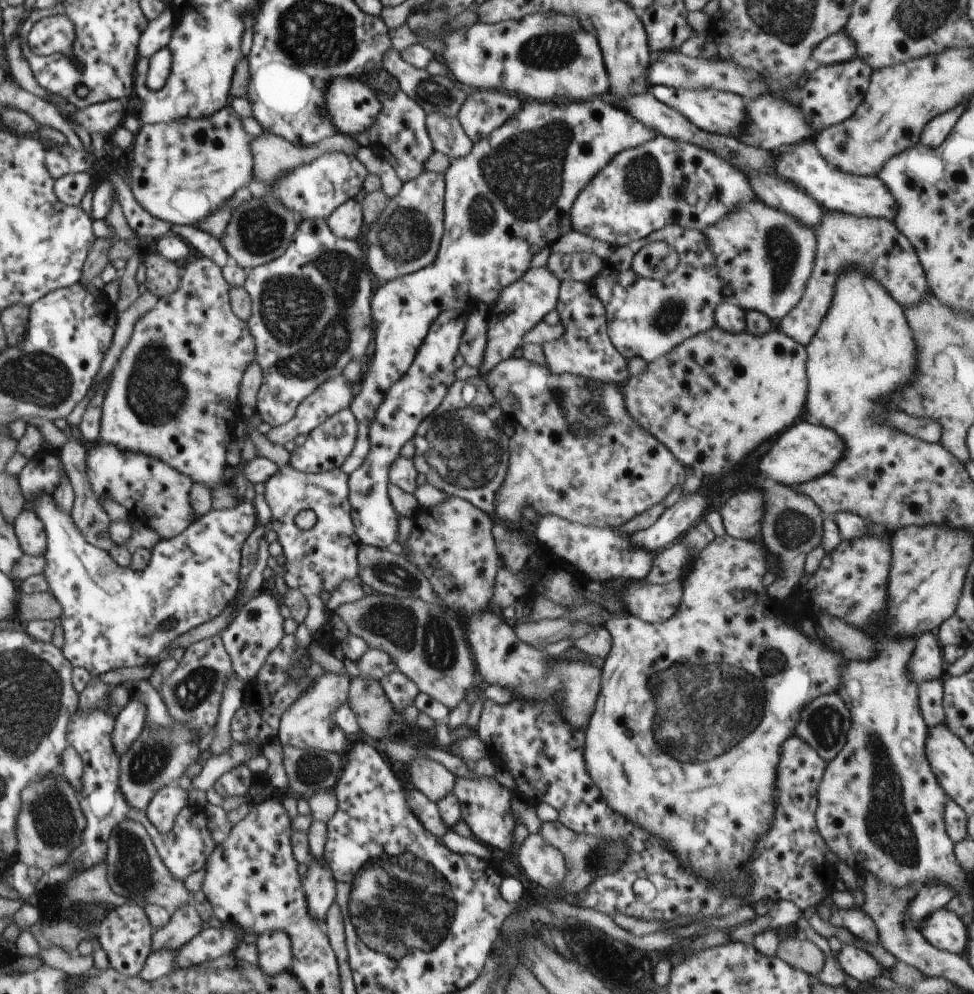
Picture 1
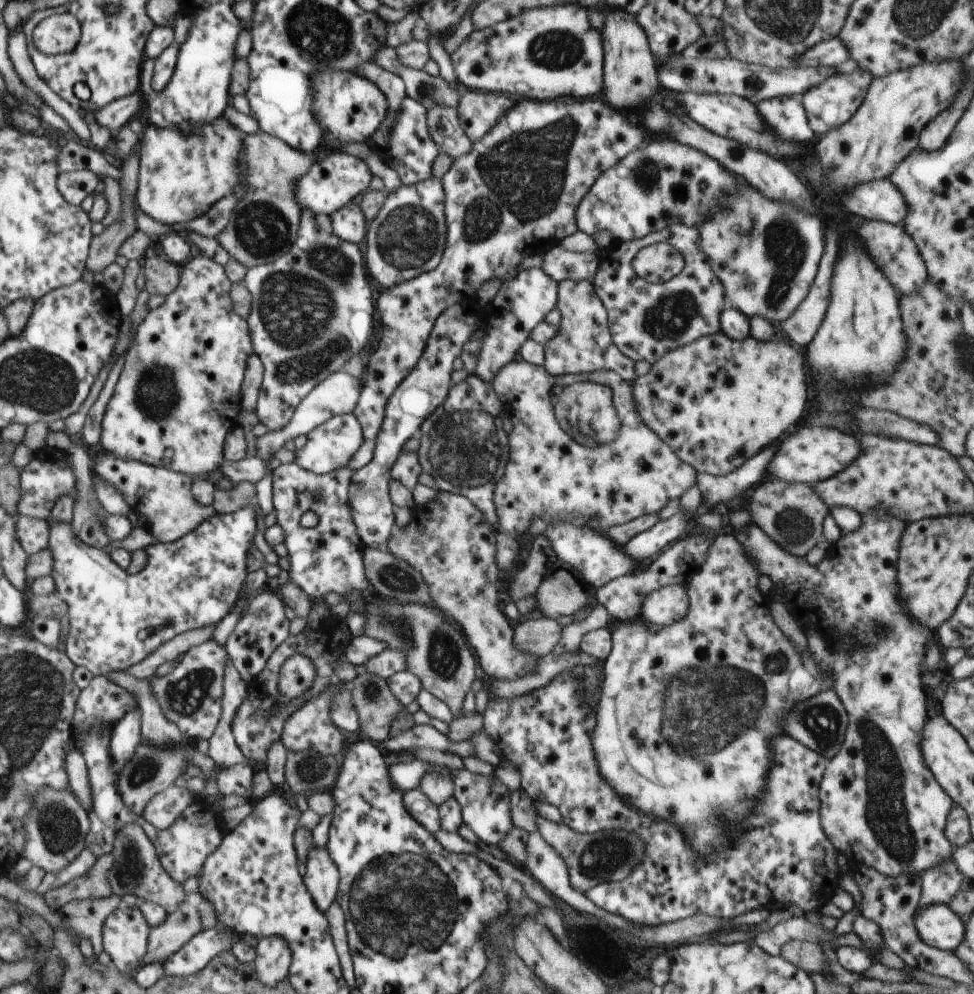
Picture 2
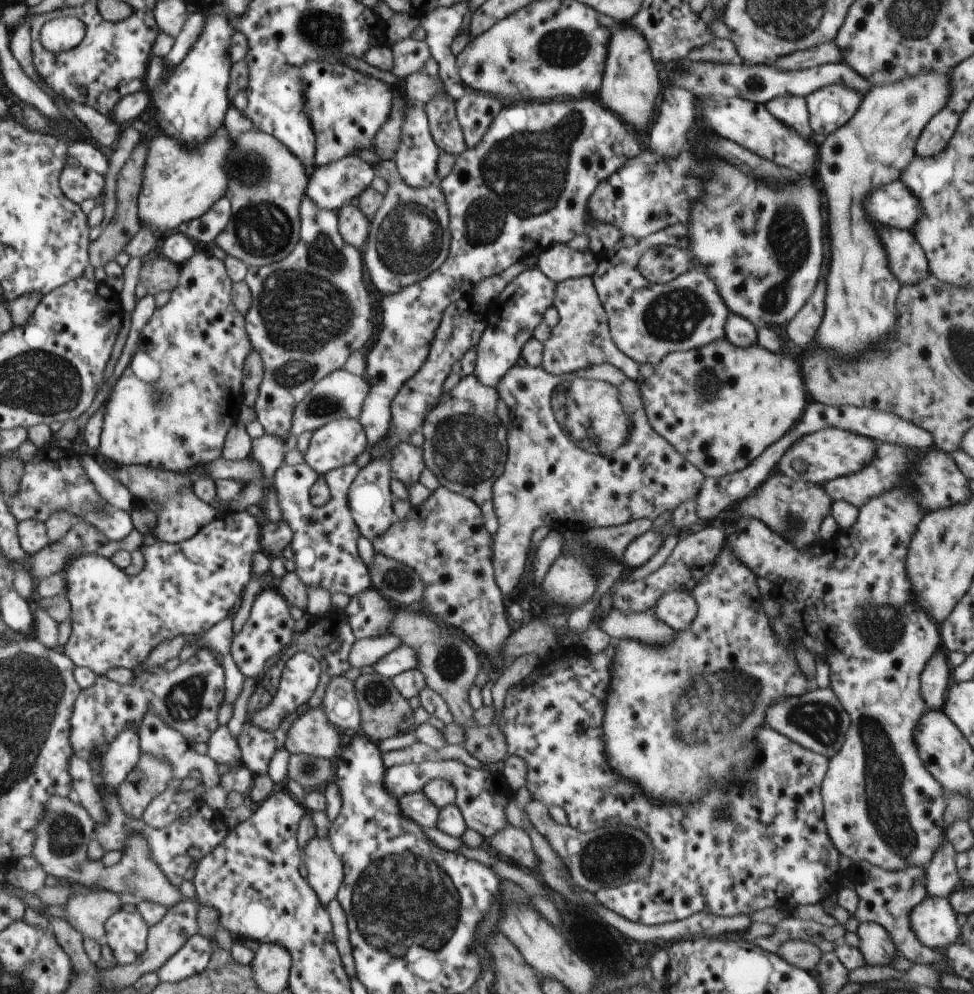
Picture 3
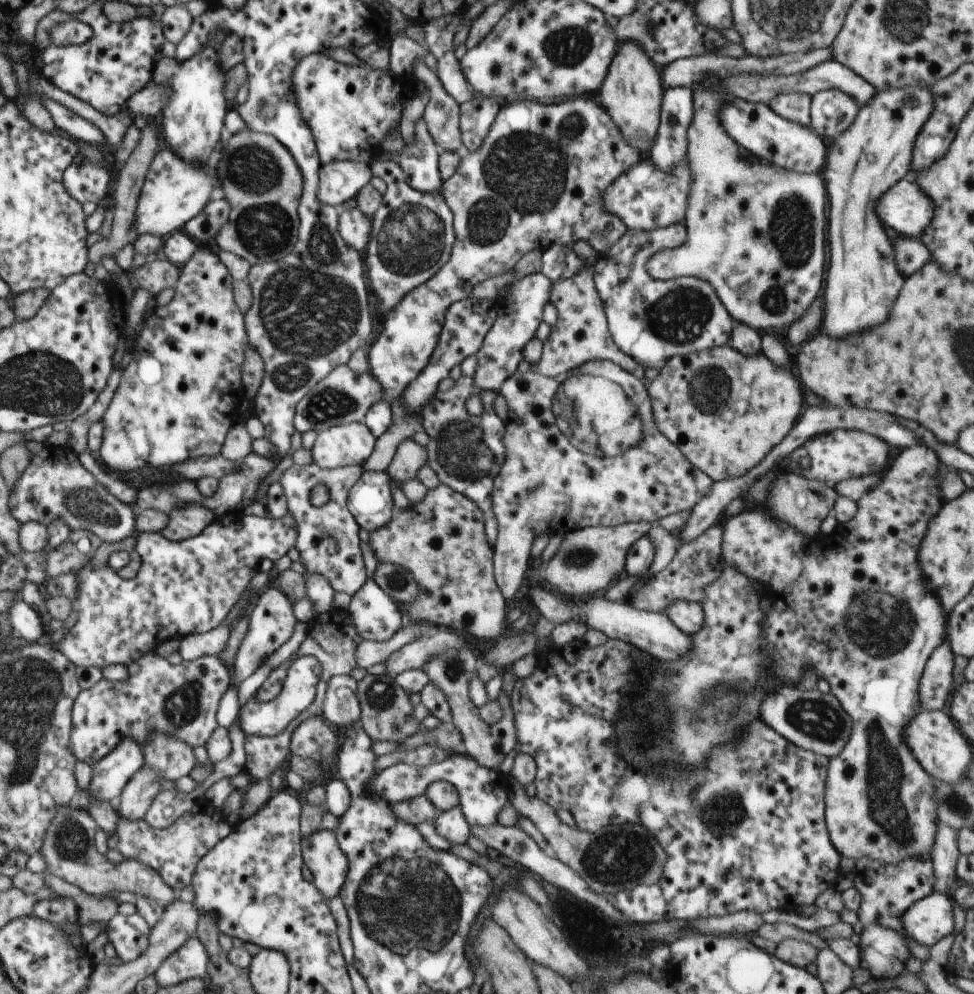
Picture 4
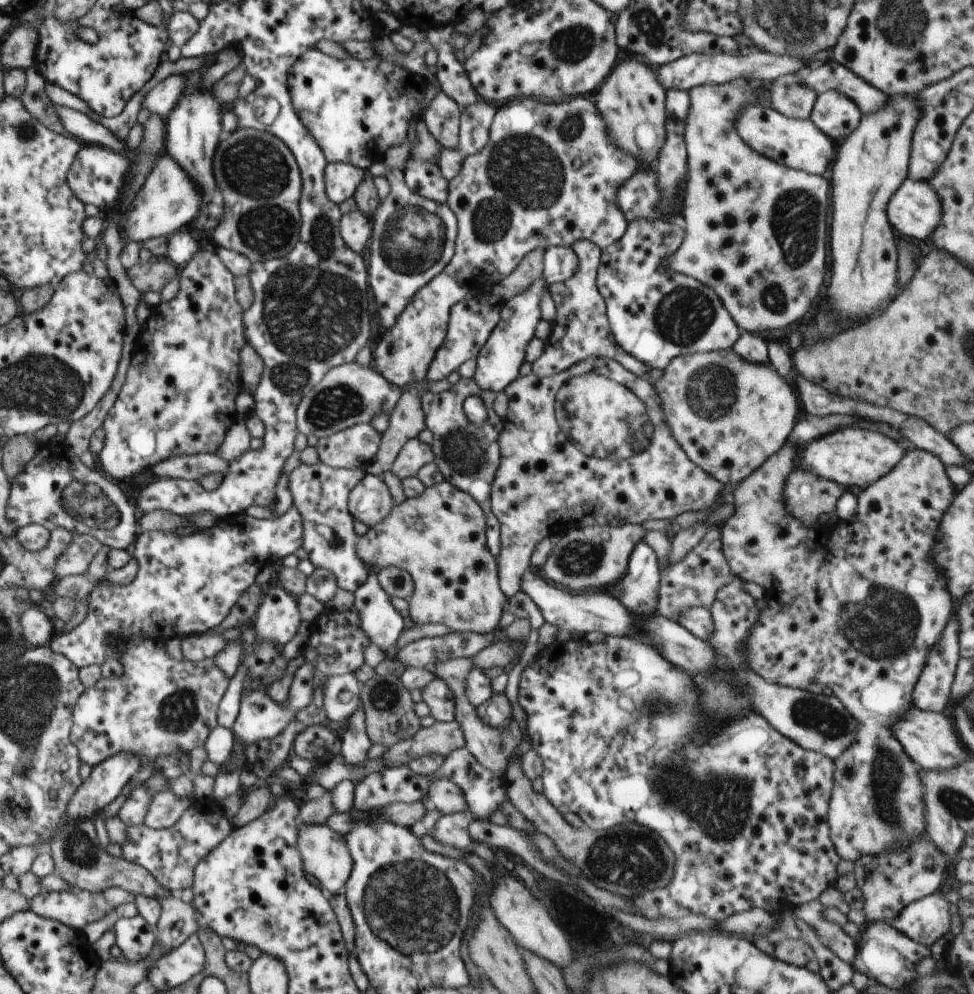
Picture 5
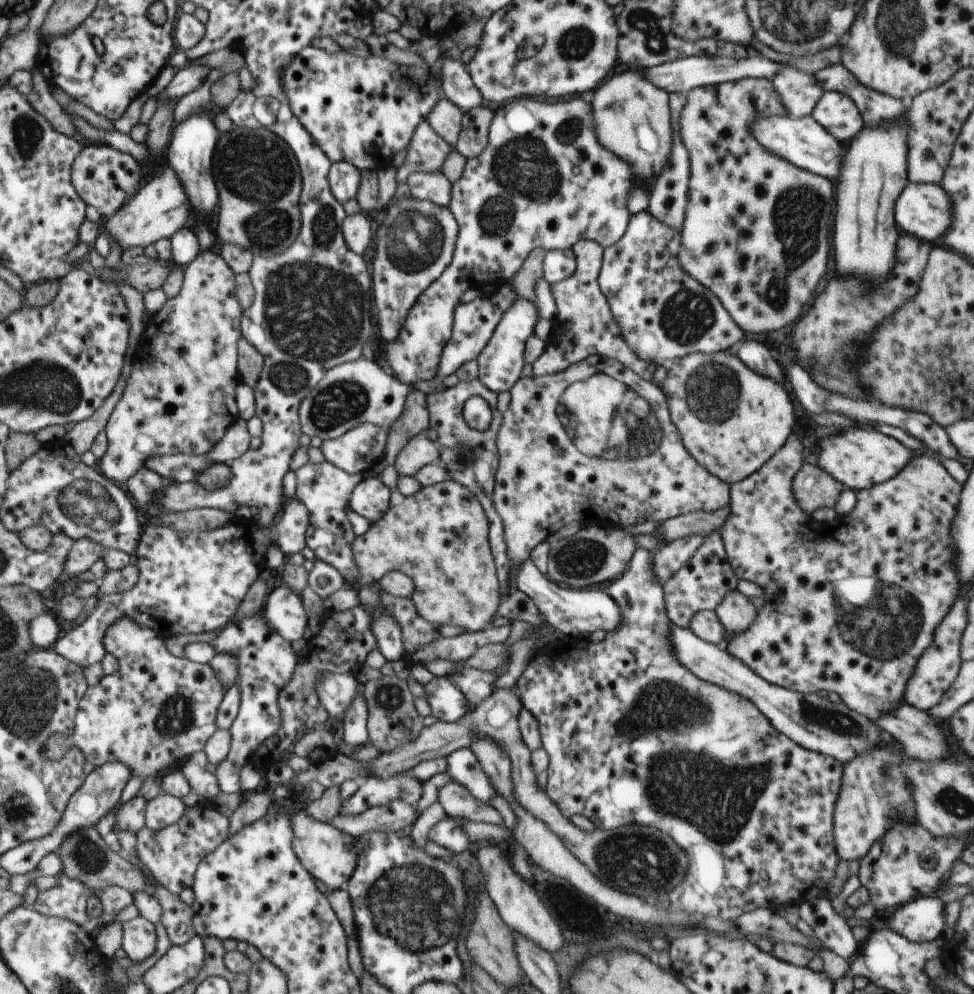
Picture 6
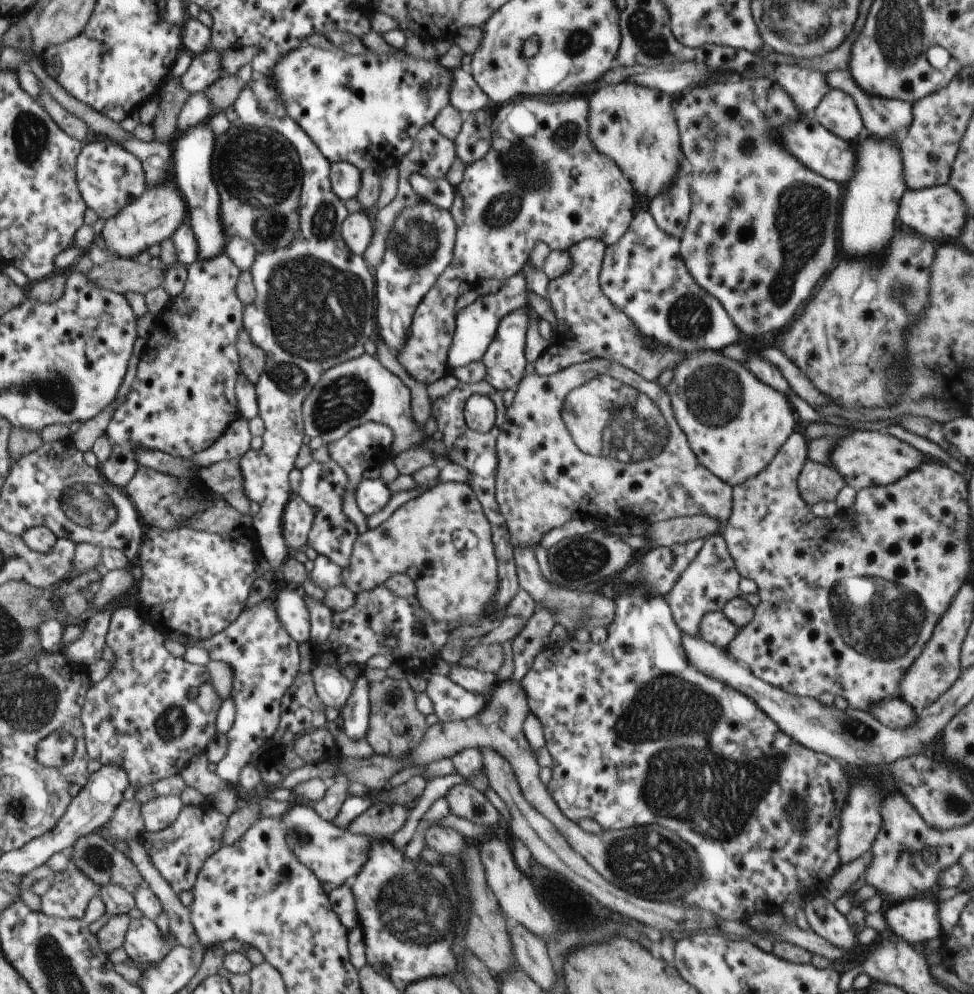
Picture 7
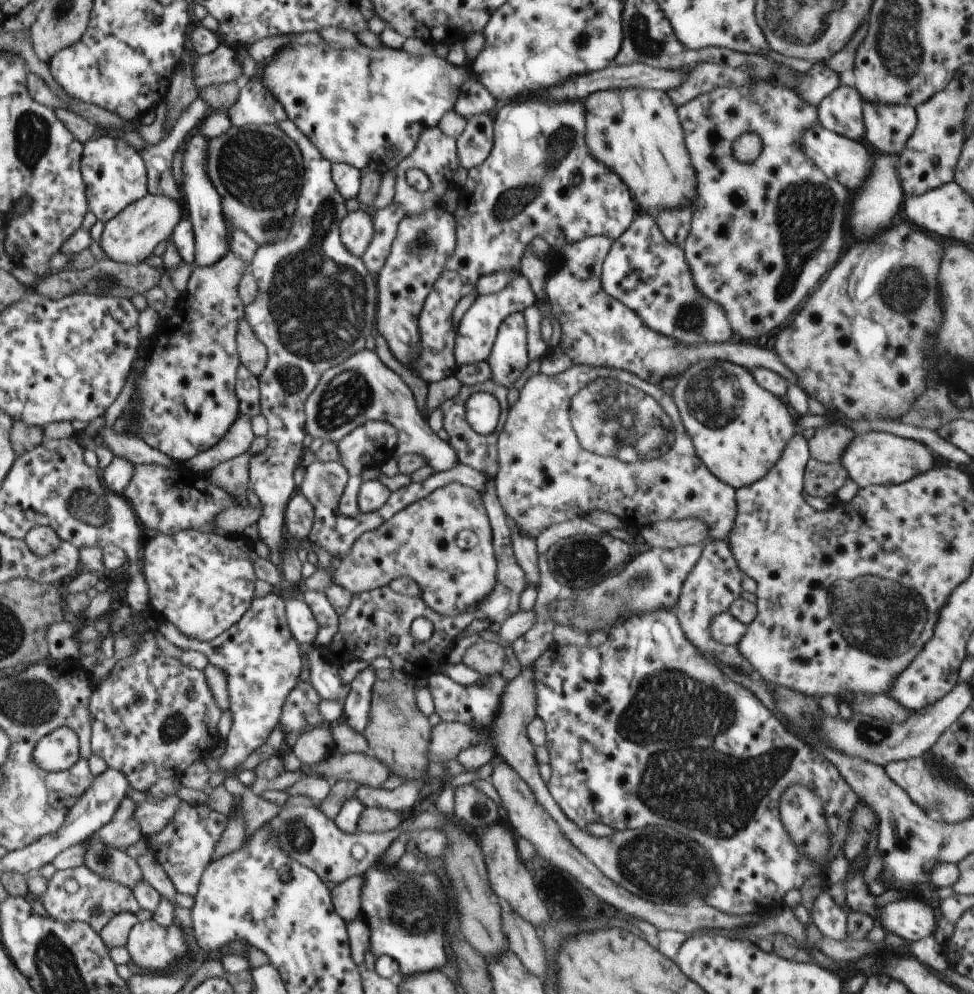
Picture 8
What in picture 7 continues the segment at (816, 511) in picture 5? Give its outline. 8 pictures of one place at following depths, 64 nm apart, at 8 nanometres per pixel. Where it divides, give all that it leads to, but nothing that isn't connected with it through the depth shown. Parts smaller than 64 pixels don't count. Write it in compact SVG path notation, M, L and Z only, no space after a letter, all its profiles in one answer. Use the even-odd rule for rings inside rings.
M810 458L804 463L798 476L800 496L808 506L826 500L834 501L846 484L844 478L831 465L814 462Z

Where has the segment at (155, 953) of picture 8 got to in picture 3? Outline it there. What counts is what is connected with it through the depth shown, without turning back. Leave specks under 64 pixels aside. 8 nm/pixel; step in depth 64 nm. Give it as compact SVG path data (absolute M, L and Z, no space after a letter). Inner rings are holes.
M118 910L105 924L106 944L118 965L132 964L146 950L149 926L142 915Z

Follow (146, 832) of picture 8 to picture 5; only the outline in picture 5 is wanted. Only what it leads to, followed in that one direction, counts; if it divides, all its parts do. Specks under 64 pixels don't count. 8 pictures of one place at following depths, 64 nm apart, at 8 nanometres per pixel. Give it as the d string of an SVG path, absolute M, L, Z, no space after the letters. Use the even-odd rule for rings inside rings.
M170 790L159 792L153 798L149 812L145 816L145 825L154 830L170 828L176 824L182 814L193 804L193 797L180 798Z

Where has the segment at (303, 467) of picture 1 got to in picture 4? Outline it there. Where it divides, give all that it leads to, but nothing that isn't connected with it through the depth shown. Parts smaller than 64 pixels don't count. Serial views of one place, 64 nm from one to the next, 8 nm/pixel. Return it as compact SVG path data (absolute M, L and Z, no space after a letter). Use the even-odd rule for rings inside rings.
M362 423L340 424L317 434L312 460L320 468L363 465L376 446L376 438Z

